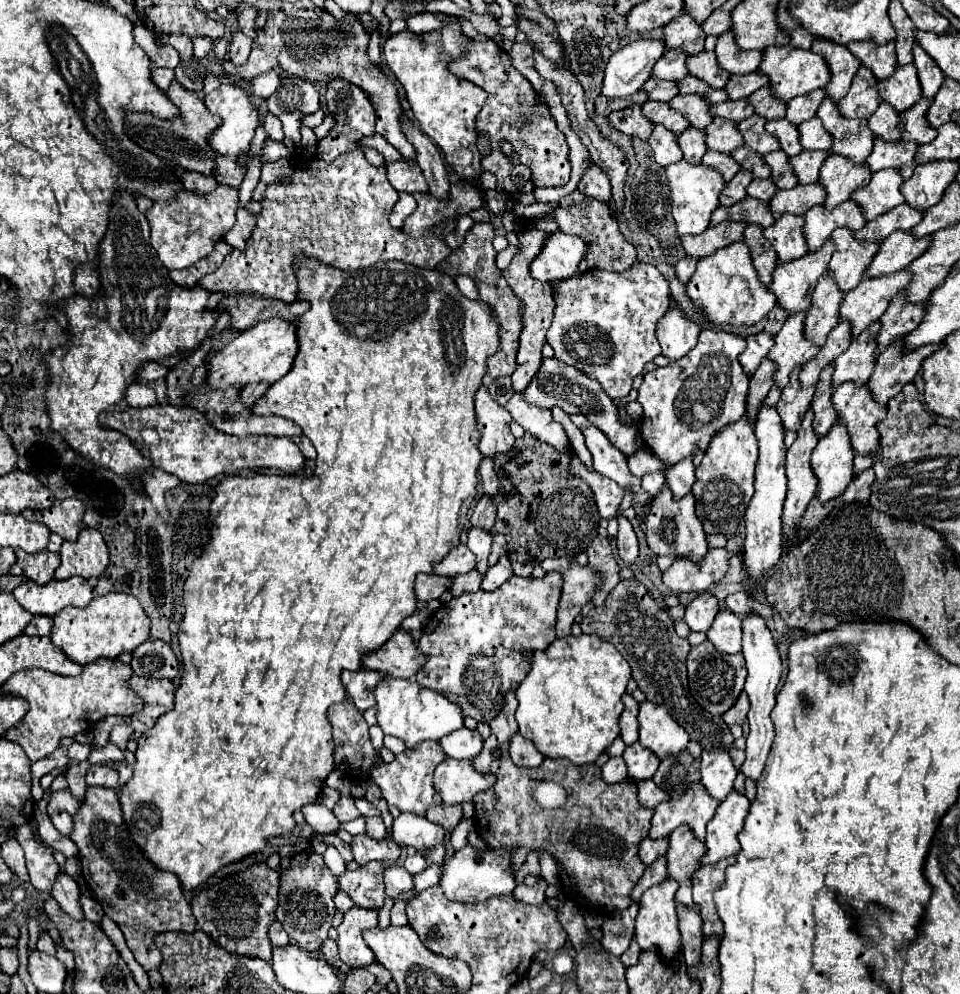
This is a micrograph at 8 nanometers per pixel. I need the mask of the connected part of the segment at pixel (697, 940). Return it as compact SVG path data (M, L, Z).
M676 904L678 920L680 920L680 934L682 934L682 956L686 966L698 966L702 958L702 918L700 908L680 906Z

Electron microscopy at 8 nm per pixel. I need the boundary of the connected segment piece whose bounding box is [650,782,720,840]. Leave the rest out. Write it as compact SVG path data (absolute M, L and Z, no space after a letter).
M700 782L692 784L692 788L684 796L662 802L654 808L650 838L652 840L666 838L678 826L688 824L690 830L694 832L694 836L698 840L704 840L706 824L714 816L718 804L720 802L712 800Z

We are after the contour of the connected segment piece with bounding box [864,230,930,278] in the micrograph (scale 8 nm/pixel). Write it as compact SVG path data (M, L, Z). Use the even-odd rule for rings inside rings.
M894 232L886 240L882 240L874 260L864 272L864 278L878 278L890 272L904 270L912 260L916 260L930 244L930 236L914 238L908 232Z

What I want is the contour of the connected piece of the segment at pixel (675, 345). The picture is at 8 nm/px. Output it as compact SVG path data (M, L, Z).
M678 306L666 312L666 316L658 322L658 330L656 330L658 342L662 346L662 356L670 360L678 360L686 356L698 342L698 334L700 334L700 326L686 320Z

